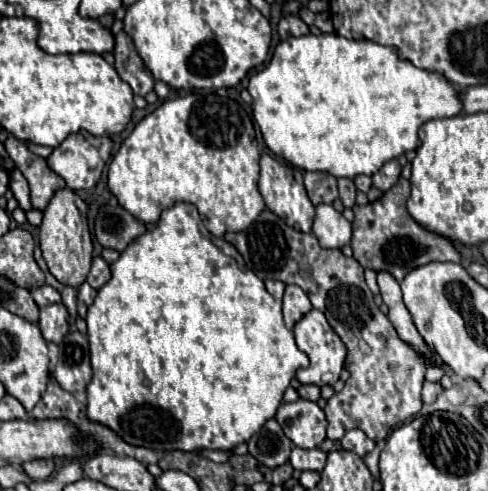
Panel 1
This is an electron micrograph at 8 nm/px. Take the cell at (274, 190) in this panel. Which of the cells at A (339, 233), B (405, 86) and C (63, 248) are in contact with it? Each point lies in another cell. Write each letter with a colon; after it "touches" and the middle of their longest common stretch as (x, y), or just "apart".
A: touches (313, 219)
B: touches (285, 161)
C: apart

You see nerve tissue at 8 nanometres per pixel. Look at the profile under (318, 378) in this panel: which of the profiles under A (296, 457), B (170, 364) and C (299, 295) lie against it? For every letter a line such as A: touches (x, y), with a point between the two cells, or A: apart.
A: apart
B: touches (301, 351)
C: touches (301, 318)

